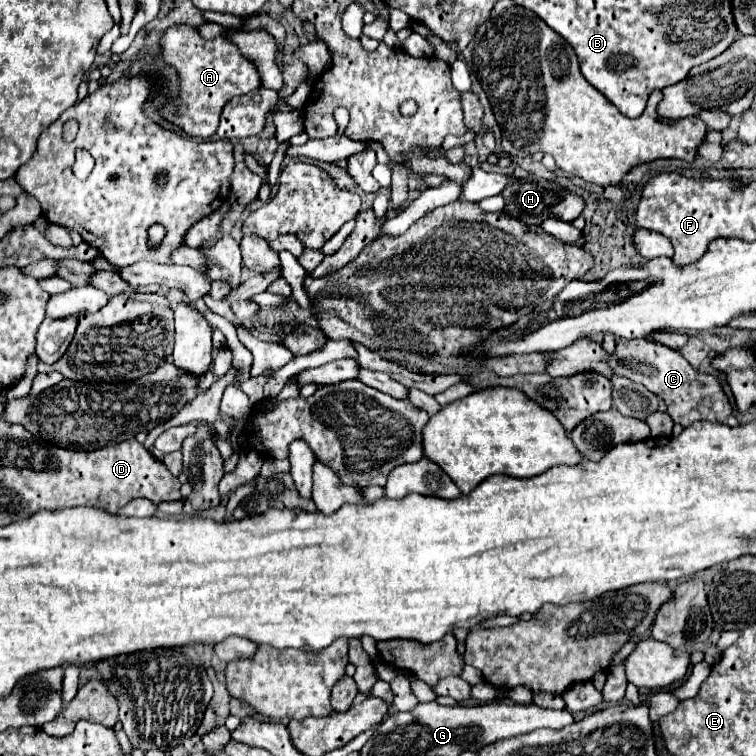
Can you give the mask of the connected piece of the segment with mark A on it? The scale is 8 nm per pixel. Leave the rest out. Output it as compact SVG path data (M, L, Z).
M184 24L170 26L160 38L160 56L164 62L176 68L180 78L180 92L174 102L164 100L158 104L158 112L170 124L176 124L186 134L196 138L210 138L216 132L222 108L234 96L250 94L260 82L260 74L252 60L248 60L240 48L226 36L204 40L196 28Z

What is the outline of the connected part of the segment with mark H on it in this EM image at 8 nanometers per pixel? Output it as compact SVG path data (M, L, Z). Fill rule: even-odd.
M518 178L512 180L500 194L504 198L504 208L502 214L512 216L520 220L522 224L540 224L546 218L558 218L564 222L572 222L578 218L584 210L584 200L564 188L560 188L558 182L546 180L546 178Z

